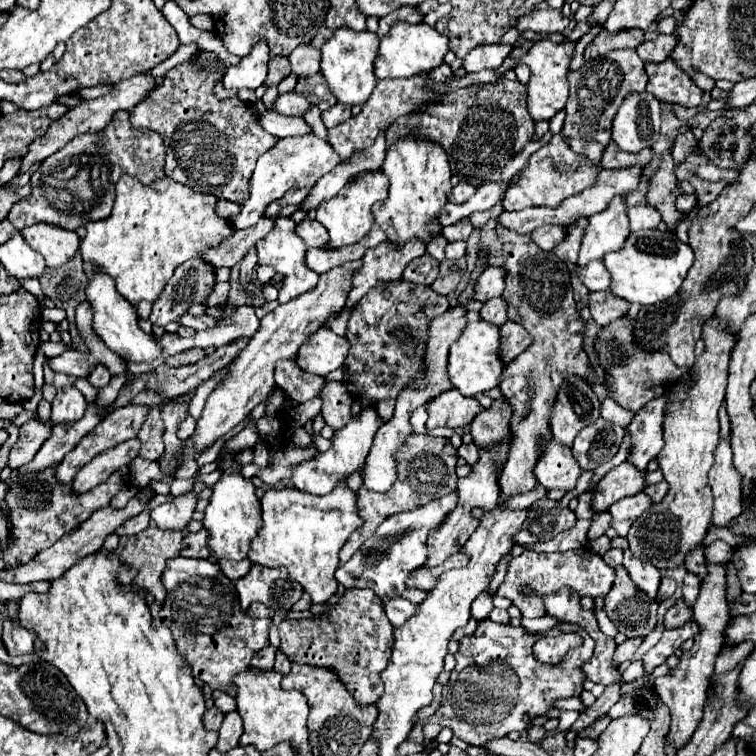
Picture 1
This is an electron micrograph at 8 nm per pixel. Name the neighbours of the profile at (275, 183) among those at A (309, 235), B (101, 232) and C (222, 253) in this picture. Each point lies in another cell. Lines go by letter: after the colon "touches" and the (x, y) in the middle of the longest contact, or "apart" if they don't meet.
A: apart
B: touches (230, 225)
C: touches (249, 226)

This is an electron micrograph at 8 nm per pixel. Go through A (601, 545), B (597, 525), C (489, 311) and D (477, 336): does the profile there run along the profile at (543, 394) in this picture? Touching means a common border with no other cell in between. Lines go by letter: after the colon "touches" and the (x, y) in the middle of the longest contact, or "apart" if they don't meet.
A: apart
B: apart
C: touches (506, 307)
D: touches (501, 375)

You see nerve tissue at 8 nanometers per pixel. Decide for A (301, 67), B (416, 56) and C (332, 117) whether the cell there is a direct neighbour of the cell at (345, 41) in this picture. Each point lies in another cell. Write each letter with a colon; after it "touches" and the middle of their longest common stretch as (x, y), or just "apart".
A: touches (319, 60)
B: touches (374, 60)
C: touches (345, 103)

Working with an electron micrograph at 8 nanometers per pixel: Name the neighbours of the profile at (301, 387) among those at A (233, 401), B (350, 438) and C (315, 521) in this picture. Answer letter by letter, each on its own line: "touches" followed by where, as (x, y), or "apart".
A: touches (274, 368)
B: apart
C: apart

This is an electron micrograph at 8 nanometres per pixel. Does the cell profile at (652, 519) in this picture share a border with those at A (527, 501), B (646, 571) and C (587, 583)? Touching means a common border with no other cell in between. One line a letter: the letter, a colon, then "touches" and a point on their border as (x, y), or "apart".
A: apart
B: touches (642, 560)
C: apart

